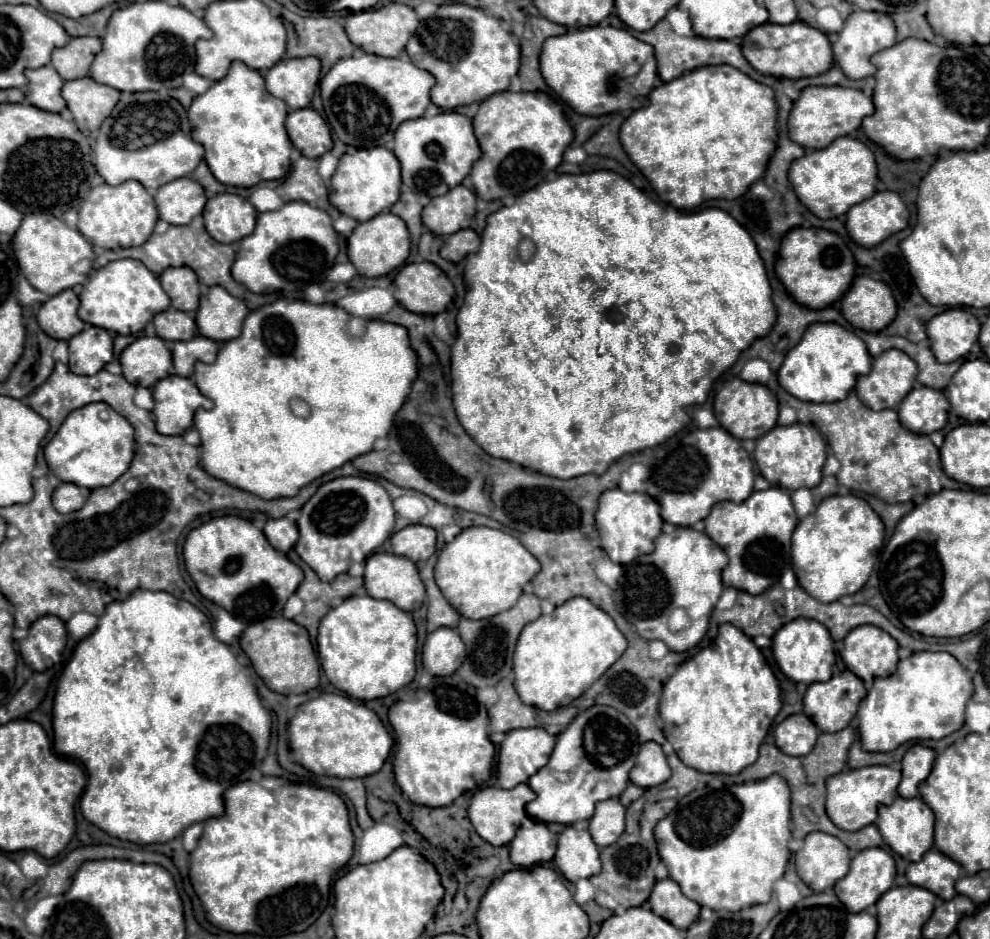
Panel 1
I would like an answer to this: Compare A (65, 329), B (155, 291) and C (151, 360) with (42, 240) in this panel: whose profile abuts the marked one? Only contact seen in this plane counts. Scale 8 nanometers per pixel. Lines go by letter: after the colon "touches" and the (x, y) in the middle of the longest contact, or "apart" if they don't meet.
A: touches (62, 290)
B: touches (87, 278)
C: apart

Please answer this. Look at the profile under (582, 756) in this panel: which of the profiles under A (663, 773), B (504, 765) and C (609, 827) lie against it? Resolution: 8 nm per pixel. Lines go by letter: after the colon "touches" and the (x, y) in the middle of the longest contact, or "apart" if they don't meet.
A: touches (634, 763)
B: touches (546, 763)
C: touches (595, 806)

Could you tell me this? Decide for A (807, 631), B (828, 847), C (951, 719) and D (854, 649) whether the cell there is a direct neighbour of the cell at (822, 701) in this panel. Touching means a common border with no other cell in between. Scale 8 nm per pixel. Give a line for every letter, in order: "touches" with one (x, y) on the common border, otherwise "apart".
A: touches (820, 681)
B: apart
C: touches (859, 704)
D: touches (858, 678)

